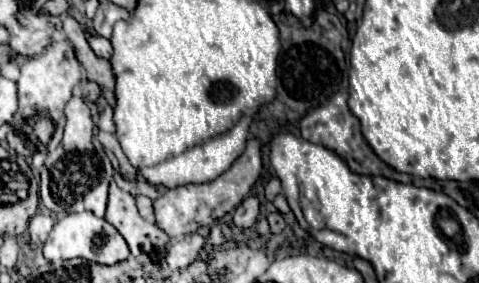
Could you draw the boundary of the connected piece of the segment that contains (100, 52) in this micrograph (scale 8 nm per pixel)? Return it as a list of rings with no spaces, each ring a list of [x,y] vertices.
[[[99,34],[89,36],[89,38],[87,38],[87,42],[89,42],[91,50],[93,50],[93,52],[95,52],[99,58],[109,58],[109,56],[111,56],[111,52],[113,52],[111,42],[109,42],[107,38],[101,38]]]

